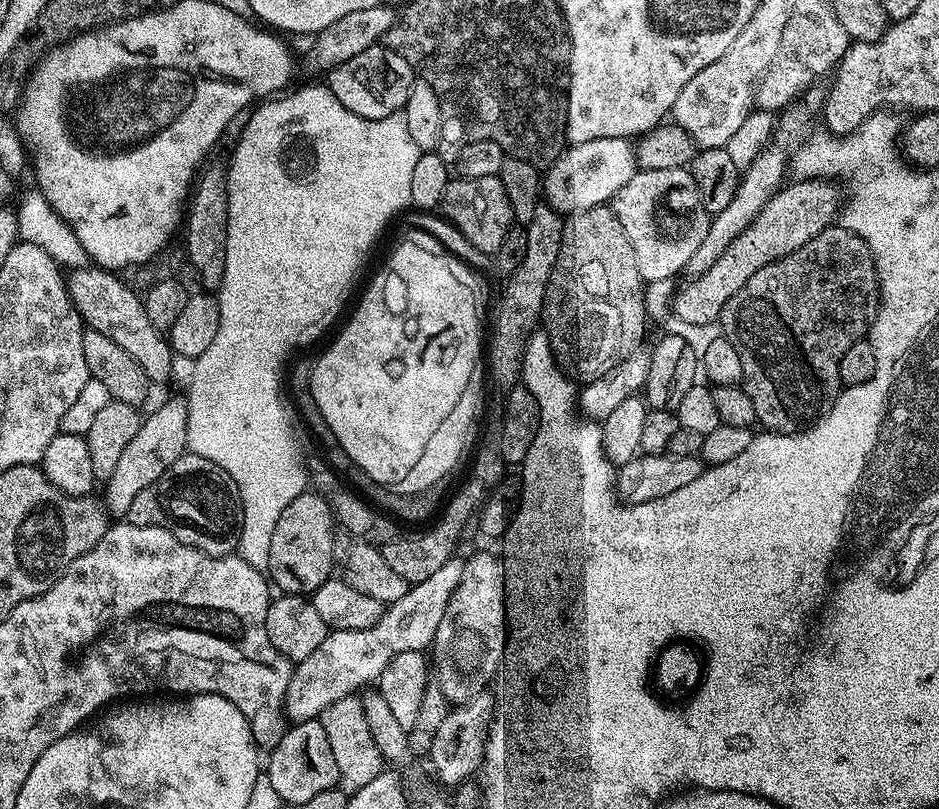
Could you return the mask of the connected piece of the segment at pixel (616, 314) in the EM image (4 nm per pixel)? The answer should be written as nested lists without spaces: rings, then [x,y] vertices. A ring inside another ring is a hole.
[[[608,204],[573,212],[564,220],[558,258],[544,295],[542,331],[548,337],[556,365],[565,376],[586,385],[601,380],[609,372],[614,372],[626,358],[637,355],[639,348],[636,347],[644,340],[644,288],[646,281],[638,274],[634,246],[630,246],[622,222],[618,222]]]

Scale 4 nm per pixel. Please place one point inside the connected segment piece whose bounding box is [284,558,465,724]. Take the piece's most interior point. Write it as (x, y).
(344, 661)

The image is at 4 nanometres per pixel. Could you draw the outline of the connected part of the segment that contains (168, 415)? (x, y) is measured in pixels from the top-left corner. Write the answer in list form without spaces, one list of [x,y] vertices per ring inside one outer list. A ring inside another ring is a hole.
[[[184,398],[168,400],[161,408],[156,408],[149,416],[143,417],[138,434],[130,442],[130,446],[126,446],[126,450],[122,450],[118,462],[115,463],[111,474],[106,478],[105,484],[108,485],[104,488],[102,504],[109,517],[127,517],[134,498],[138,498],[138,494],[142,494],[142,490],[146,490],[146,486],[150,486],[150,482],[158,482],[158,478],[162,478],[162,474],[167,468],[179,456],[185,455],[188,447],[187,421],[188,402]]]

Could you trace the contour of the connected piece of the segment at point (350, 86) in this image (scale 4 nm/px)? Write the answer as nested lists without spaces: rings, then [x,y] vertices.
[[[383,46],[367,48],[362,50],[362,54],[354,54],[350,62],[342,62],[335,69],[335,76],[334,91],[338,102],[342,102],[346,110],[367,120],[397,115],[403,109],[414,79],[412,67],[406,62],[406,58]]]

